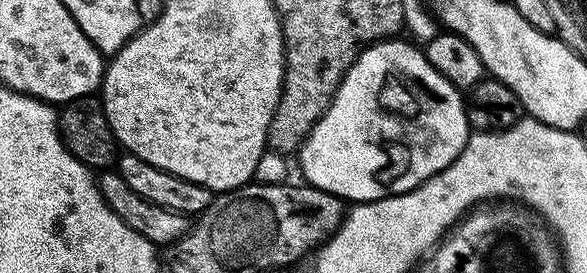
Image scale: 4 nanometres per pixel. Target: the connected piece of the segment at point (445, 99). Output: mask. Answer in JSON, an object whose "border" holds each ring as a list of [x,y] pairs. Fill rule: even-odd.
{"border":[[[401,37],[382,39],[366,47],[345,74],[333,103],[314,125],[299,152],[301,175],[305,178],[302,180],[308,186],[323,189],[353,205],[374,203],[388,195],[414,191],[431,176],[447,169],[467,145],[471,128],[462,92],[434,69],[420,46],[412,47],[403,40]]]}

